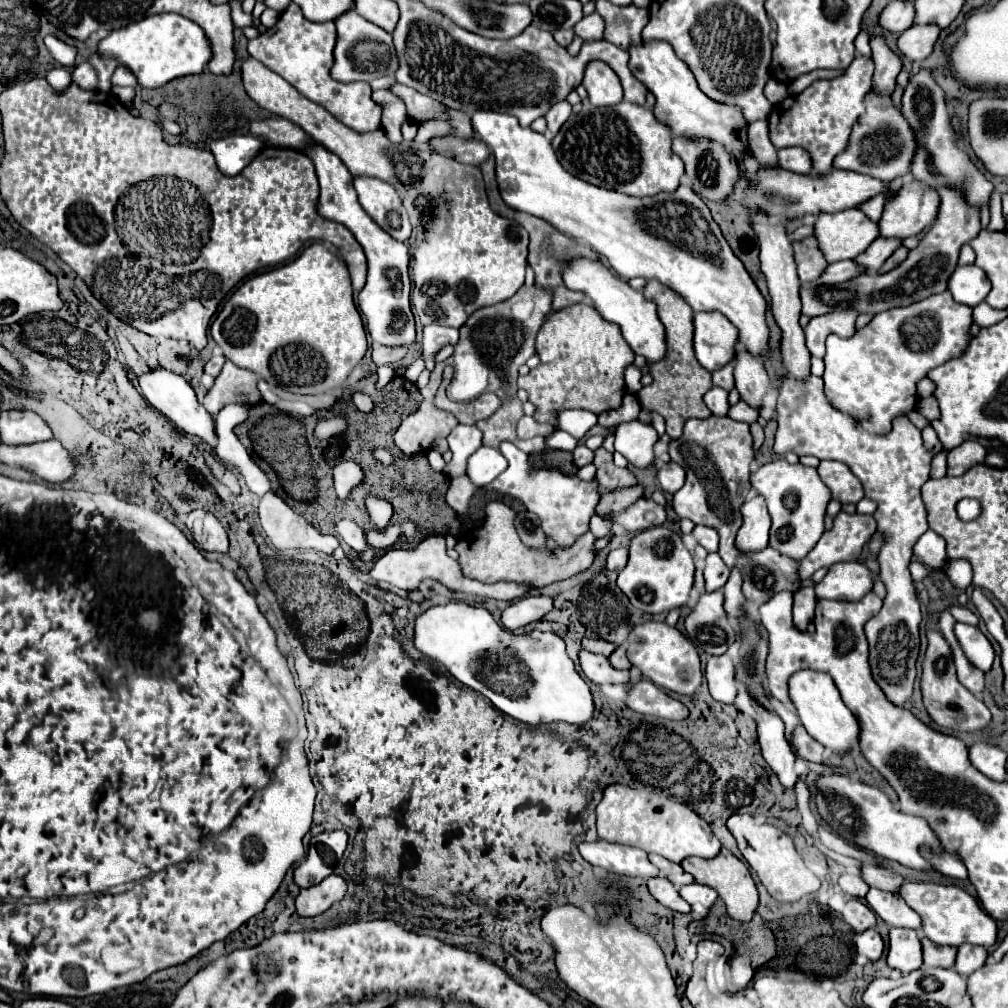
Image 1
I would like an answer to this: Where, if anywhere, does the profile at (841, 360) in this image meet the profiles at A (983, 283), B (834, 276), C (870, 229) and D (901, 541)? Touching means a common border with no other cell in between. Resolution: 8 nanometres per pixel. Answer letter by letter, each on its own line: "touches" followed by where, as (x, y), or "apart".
A: touches (957, 301)
B: apart
C: apart
D: touches (855, 419)

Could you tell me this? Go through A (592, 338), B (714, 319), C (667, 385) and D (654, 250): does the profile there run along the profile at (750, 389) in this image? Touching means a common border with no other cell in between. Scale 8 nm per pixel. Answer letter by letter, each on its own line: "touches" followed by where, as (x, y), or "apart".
A: apart
B: touches (735, 353)
C: apart
D: touches (749, 353)

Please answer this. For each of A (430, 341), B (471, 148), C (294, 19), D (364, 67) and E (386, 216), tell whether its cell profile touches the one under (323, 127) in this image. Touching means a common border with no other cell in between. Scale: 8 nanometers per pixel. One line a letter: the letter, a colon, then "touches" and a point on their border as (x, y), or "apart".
A: touches (442, 325)
B: touches (464, 163)
C: touches (310, 99)
D: apart
E: touches (398, 195)

